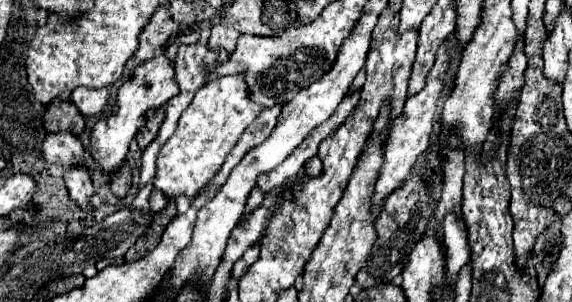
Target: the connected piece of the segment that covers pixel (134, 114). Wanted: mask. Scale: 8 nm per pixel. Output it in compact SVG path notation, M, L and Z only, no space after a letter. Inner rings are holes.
M166 49L160 51L154 59L138 65L134 69L134 75L128 83L124 83L120 89L118 89L118 101L116 101L116 107L112 109L112 115L106 115L102 117L94 129L92 129L92 145L90 145L90 153L94 155L96 163L100 165L100 169L104 173L108 171L116 171L126 155L128 155L128 145L130 141L134 139L134 135L138 133L140 125L144 125L144 117L150 109L158 109L162 105L166 105L172 95L179 93L179 88L174 82L174 63L172 59L168 57Z

